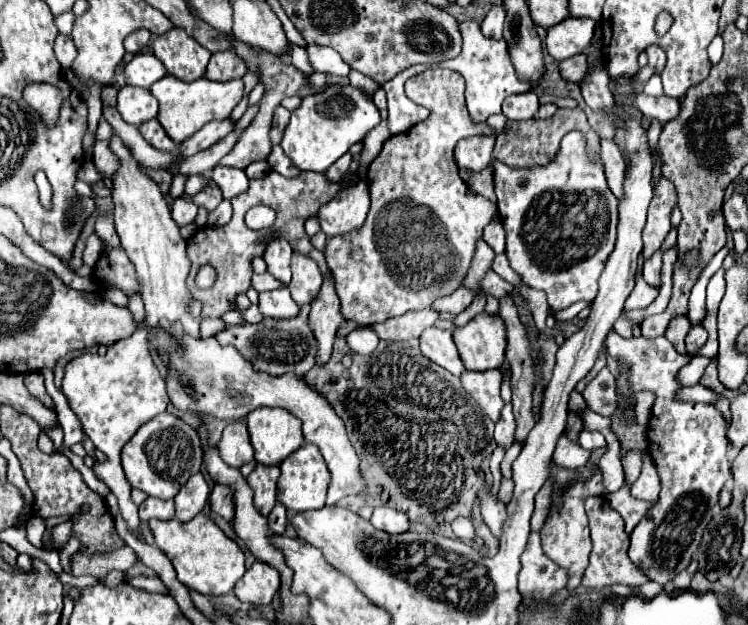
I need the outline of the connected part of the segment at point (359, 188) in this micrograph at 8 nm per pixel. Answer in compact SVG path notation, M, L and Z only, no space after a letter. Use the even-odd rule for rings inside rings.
M359 181L347 189L341 189L327 205L317 213L321 221L321 231L327 237L343 235L359 229L369 211L369 185Z

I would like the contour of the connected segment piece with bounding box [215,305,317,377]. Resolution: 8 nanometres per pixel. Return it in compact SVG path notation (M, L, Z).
M301 305L299 313L291 319L271 319L265 317L261 323L241 323L241 325L225 325L215 333L215 339L221 345L233 345L253 367L255 371L269 375L285 375L295 373L303 375L311 367L315 367L317 355L317 339L313 329L309 327L309 311L311 305Z

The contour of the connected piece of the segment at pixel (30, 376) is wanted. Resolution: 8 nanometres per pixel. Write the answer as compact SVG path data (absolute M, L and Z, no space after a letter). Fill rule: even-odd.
M27 373L25 375L25 383L27 383L27 389L29 389L29 393L33 395L33 397L37 397L39 401L43 401L49 409L53 409L51 405L53 405L53 399L47 395L47 391L45 391L45 385L43 385L43 375L41 373Z

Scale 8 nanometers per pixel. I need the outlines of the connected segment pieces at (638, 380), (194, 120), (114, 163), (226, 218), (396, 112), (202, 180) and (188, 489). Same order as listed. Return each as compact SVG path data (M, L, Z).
M611 329L607 335L607 351L615 359L623 359L631 365L633 393L641 389L651 389L657 393L647 429L647 449L661 475L661 493L659 503L631 533L629 559L651 581L667 585L689 567L703 529L713 517L719 491L731 477L727 459L727 421L715 405L677 401L677 391L683 389L677 373L691 361L691 355L677 353L665 337L647 343L647 339L641 337L623 339L615 329Z
M165 75L151 87L153 97L159 101L159 123L165 129L165 133L175 141L181 143L195 135L205 123L209 121L223 121L231 115L235 105L243 99L245 85L241 79L235 79L231 83L219 83L219 81L209 81L205 77L193 81L193 83L183 83L171 75Z
M97 141L95 149L93 149L93 163L95 169L99 171L99 175L103 179L109 179L115 171L115 167L119 167L119 161L115 159L115 155L109 151L109 143L107 141Z
M221 201L221 205L209 213L209 227L215 227L215 225L225 225L231 221L231 203L229 201Z
M423 65L409 67L407 71L395 75L391 81L387 81L383 85L383 89L387 93L387 103L389 103L389 117L387 117L387 121L389 121L389 131L393 135L407 131L411 125L427 119L429 113L431 113L425 107L413 107L411 101L405 99L405 89L403 89L405 81L411 79L413 75L421 73L421 71L425 71Z
M191 175L191 177L187 179L185 191L187 191L189 195L197 195L199 191L203 191L203 189L207 187L207 181L209 181L209 177L205 177L205 175Z
M195 473L185 485L183 491L175 497L177 507L177 519L179 521L191 521L195 515L199 515L207 503L209 497L209 485L201 473Z

